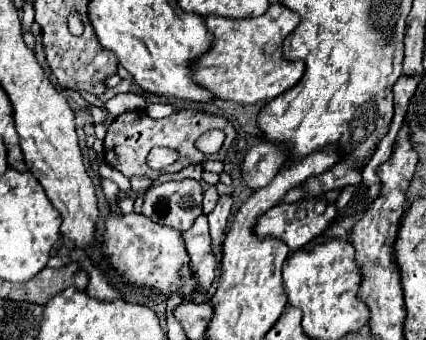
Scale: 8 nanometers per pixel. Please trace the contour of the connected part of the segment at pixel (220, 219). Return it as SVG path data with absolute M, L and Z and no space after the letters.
M221 194L213 212L207 214L209 218L209 228L211 228L211 238L213 238L213 252L215 252L215 258L219 262L221 258L221 234L225 230L225 224L227 224L227 216L229 216L229 210L231 210L231 204L233 204L233 198L229 194Z

